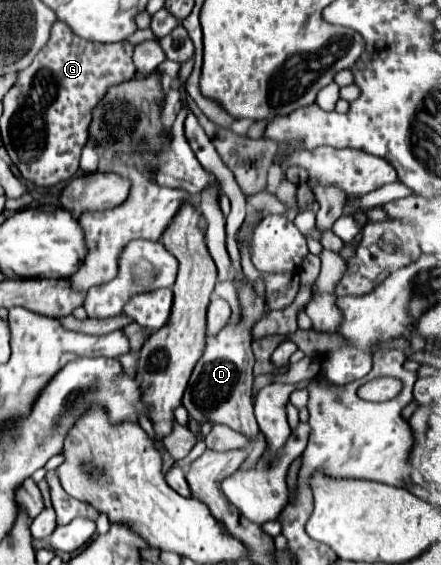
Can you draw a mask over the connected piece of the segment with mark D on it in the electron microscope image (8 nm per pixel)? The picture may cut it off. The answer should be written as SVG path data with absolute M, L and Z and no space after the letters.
M240 282L236 294L242 310L240 320L236 324L228 322L216 336L206 336L206 348L192 370L182 404L190 412L190 418L196 420L196 416L204 416L206 422L228 424L230 428L236 428L238 432L250 436L250 440L254 442L258 434L258 424L254 418L254 404L252 404L254 354L252 354L250 330L266 312L266 304L250 282Z

